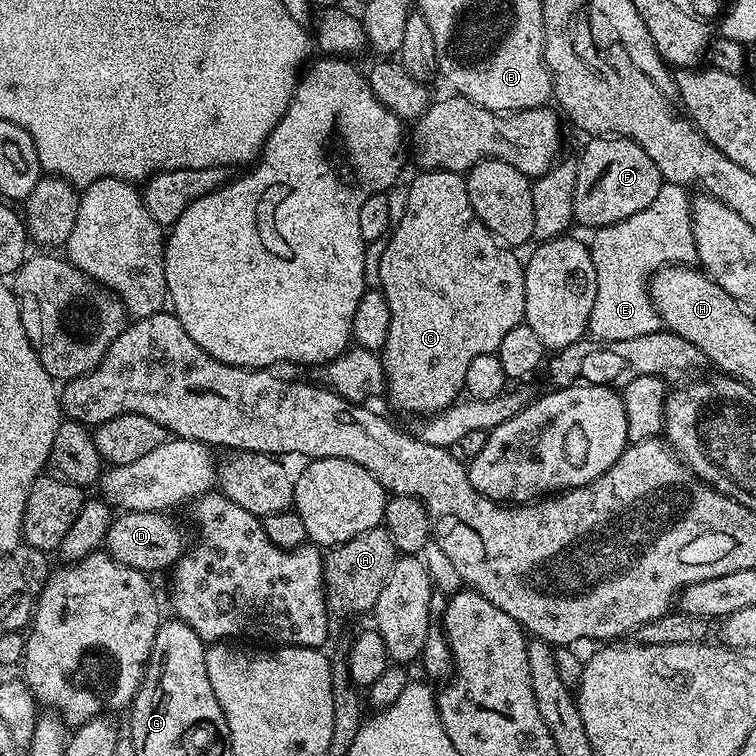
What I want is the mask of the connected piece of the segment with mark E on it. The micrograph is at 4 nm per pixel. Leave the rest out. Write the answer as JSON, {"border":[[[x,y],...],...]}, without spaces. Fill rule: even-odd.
{"border":[[[664,183],[658,190],[658,195],[645,210],[640,210],[637,214],[632,214],[630,218],[623,219],[616,224],[607,224],[605,227],[593,231],[592,240],[589,241],[591,250],[591,261],[594,263],[595,278],[598,280],[598,293],[595,294],[594,308],[591,310],[591,322],[589,324],[589,333],[599,341],[612,343],[614,341],[628,341],[630,338],[644,337],[646,334],[657,332],[661,329],[662,321],[656,314],[656,309],[652,305],[652,297],[649,293],[651,276],[657,269],[667,266],[671,263],[691,263],[696,257],[696,244],[693,242],[692,217],[691,217],[691,199],[686,194],[687,189],[681,184]]]}

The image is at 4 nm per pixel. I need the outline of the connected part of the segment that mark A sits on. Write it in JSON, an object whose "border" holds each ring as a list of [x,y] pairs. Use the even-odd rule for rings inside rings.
{"border":[[[383,526],[366,530],[350,538],[350,542],[327,549],[324,556],[324,586],[327,589],[329,613],[333,617],[352,611],[371,613],[396,559],[398,553],[394,538],[390,538],[387,528]]]}

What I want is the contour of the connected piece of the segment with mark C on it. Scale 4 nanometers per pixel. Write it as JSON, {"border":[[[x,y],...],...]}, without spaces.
{"border":[[[424,170],[419,173],[413,184],[407,185],[408,197],[406,198],[406,210],[402,214],[402,222],[398,222],[391,229],[387,237],[385,252],[382,254],[380,264],[379,291],[383,292],[386,302],[390,306],[390,334],[386,337],[386,346],[382,349],[382,363],[384,366],[384,382],[386,385],[386,397],[400,412],[413,412],[419,418],[429,414],[441,412],[461,399],[466,382],[466,370],[478,354],[496,354],[502,344],[502,338],[510,330],[524,323],[524,303],[526,302],[526,290],[524,289],[524,264],[516,257],[515,251],[509,250],[501,244],[492,231],[486,227],[474,214],[468,197],[468,181],[461,173],[442,172],[439,170]]]}

